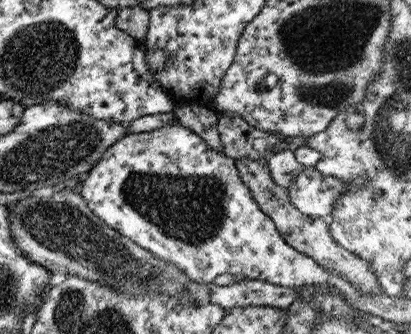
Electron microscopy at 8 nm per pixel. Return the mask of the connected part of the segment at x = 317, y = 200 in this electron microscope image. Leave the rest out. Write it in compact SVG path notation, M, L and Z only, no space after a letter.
M309 166L293 179L288 197L300 213L327 220L337 198L341 198L345 192L345 186L345 181L321 174L314 166Z

